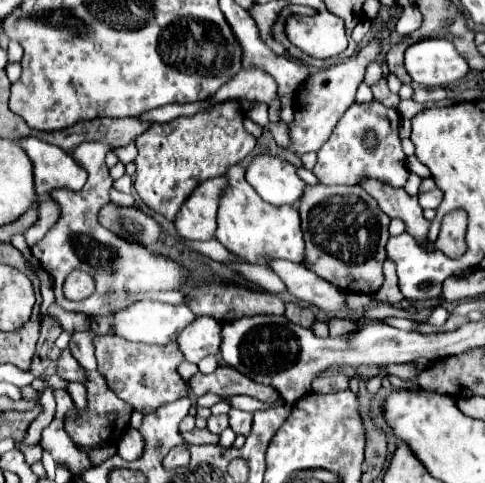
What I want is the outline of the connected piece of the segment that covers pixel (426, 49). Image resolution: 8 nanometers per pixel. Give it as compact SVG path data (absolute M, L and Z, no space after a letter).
M422 39L404 53L404 65L412 81L420 87L446 87L462 79L468 71L466 59L448 39Z

